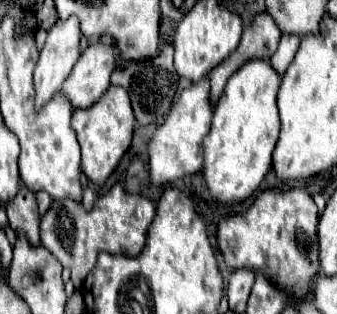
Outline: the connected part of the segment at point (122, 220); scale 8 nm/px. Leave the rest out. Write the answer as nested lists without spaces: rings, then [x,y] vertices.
[[[115,183],[105,195],[95,201],[93,211],[85,211],[71,199],[53,201],[49,211],[41,219],[41,245],[71,273],[75,287],[81,287],[87,273],[93,269],[97,255],[101,251],[109,253],[129,253],[137,255],[141,251],[141,241],[145,245],[147,229],[155,217],[155,205],[143,195],[129,195]]]

